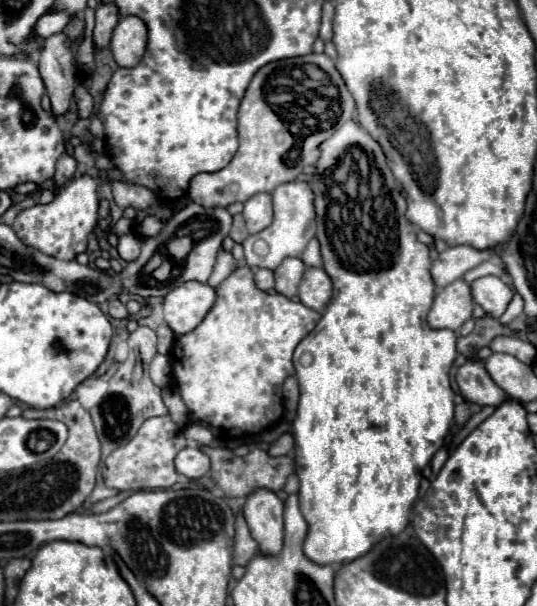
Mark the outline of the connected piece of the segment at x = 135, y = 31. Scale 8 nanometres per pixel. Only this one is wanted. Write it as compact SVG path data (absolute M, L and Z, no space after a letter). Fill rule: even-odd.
M121 17L111 37L111 51L121 67L135 67L147 47L147 25L139 17Z

